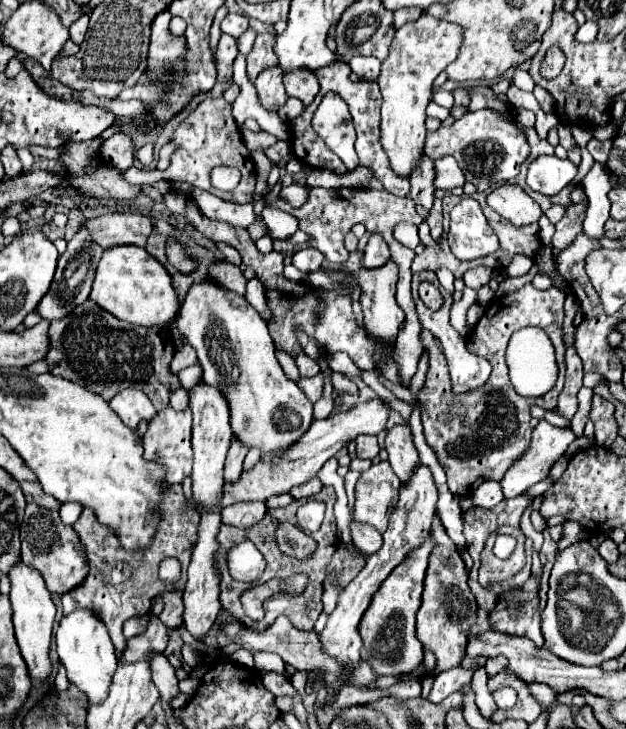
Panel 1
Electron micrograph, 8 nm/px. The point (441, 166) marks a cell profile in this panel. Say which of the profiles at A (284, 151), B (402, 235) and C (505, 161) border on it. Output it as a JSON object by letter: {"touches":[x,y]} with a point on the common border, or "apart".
{"A":"apart","B":"apart","C":{"touches":[457,164]}}

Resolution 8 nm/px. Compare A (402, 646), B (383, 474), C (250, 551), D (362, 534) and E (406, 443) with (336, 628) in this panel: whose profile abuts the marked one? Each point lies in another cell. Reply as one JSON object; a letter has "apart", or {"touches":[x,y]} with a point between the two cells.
{"A":{"touches":[379,588]},"B":{"touches":[393,508]},"C":"apart","D":{"touches":[379,547]},"E":{"touches":[411,474]}}

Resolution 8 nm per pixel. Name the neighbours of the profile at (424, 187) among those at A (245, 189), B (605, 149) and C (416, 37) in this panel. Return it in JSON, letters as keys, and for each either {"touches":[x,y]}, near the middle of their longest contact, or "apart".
{"A":"apart","B":"apart","C":{"touches":[418,166]}}

